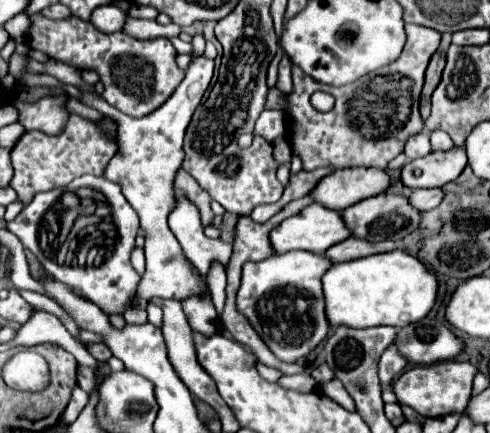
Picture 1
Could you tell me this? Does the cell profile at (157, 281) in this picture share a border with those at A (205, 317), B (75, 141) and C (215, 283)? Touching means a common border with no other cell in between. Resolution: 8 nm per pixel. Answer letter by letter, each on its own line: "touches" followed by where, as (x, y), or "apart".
A: touches (195, 296)
B: touches (112, 156)
C: touches (207, 284)

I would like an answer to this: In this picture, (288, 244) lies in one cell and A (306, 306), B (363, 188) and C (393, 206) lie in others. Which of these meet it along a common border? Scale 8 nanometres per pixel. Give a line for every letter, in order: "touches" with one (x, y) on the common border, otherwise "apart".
A: touches (299, 249)
B: touches (326, 206)
C: touches (346, 222)

